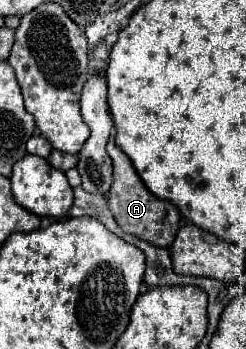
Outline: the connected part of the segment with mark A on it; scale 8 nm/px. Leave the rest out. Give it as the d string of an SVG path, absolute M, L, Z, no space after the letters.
M113 136L107 142L107 152L111 154L111 160L113 160L113 184L111 184L111 190L107 194L107 206L109 206L111 214L115 216L117 224L121 226L121 230L125 230L125 232L129 232L145 242L167 248L173 242L177 228L179 228L179 222L181 222L179 210L173 204L155 198L147 190L147 186L141 182L141 178L133 170L133 164L129 162L129 158L115 144Z

